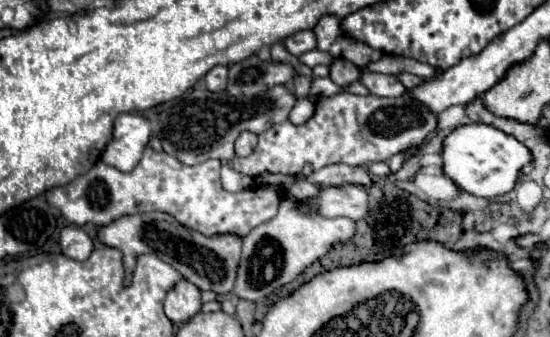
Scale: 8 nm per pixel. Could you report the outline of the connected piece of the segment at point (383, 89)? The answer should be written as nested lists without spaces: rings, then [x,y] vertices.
[[[364,72],[360,80],[374,96],[402,96],[406,92],[404,84],[396,76]]]

